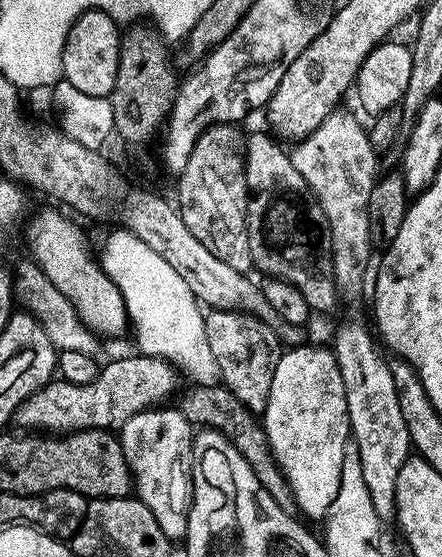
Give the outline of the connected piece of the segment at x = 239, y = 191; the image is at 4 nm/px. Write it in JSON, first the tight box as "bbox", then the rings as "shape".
{"bbox":[175,130,253,273],"shape":[[[221,130],[218,136],[212,136],[212,131],[202,132],[201,137],[195,142],[195,150],[191,150],[191,158],[187,158],[187,166],[176,177],[177,200],[175,207],[180,212],[187,230],[219,258],[219,262],[227,262],[231,270],[248,273],[253,268],[251,246],[249,245],[249,198],[250,190],[245,181],[245,161],[242,153],[229,141],[228,131]]]}

